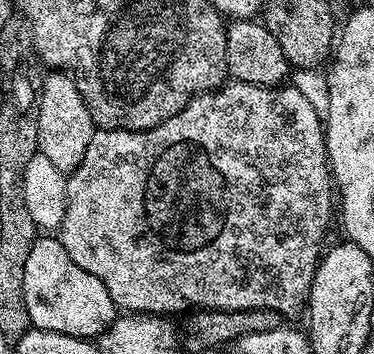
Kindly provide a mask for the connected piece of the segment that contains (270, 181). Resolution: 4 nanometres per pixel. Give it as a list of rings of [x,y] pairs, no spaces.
[[[230,80],[211,93],[194,97],[183,111],[150,129],[98,128],[94,131],[91,143],[87,143],[87,152],[83,154],[83,163],[68,174],[65,182],[65,214],[61,220],[59,240],[63,247],[67,247],[67,255],[71,255],[83,271],[91,271],[91,275],[107,287],[107,295],[111,295],[118,310],[133,315],[173,315],[169,313],[181,313],[184,309],[218,309],[228,313],[273,309],[282,318],[289,319],[306,308],[317,262],[326,244],[325,228],[329,225],[332,209],[334,212],[335,185],[331,180],[329,156],[325,150],[323,117],[295,88],[268,89],[262,85]]]

